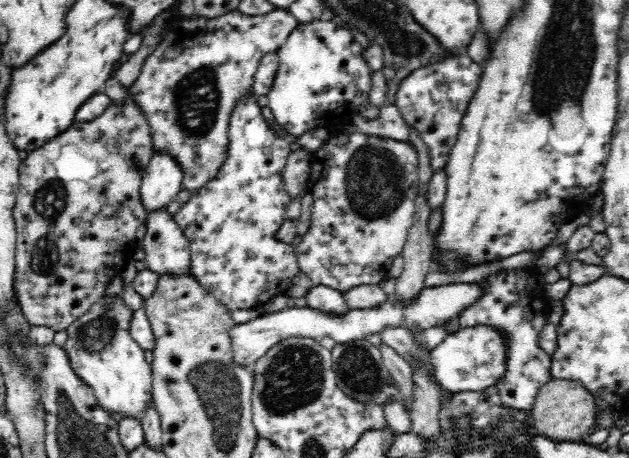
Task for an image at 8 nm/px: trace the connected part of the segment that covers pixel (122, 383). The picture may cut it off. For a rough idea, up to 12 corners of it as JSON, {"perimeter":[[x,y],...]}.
{"perimeter":[[99,299],[62,348],[97,404],[139,419],[151,368],[133,311]]}

